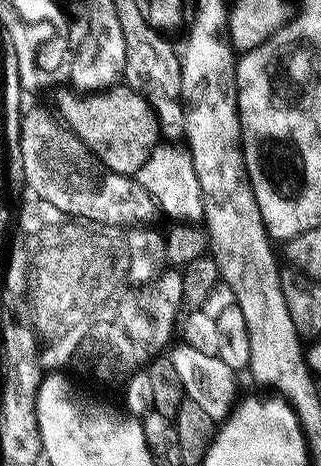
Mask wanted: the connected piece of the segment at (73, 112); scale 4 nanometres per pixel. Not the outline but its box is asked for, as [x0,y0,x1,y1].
[58,86,161,173]

